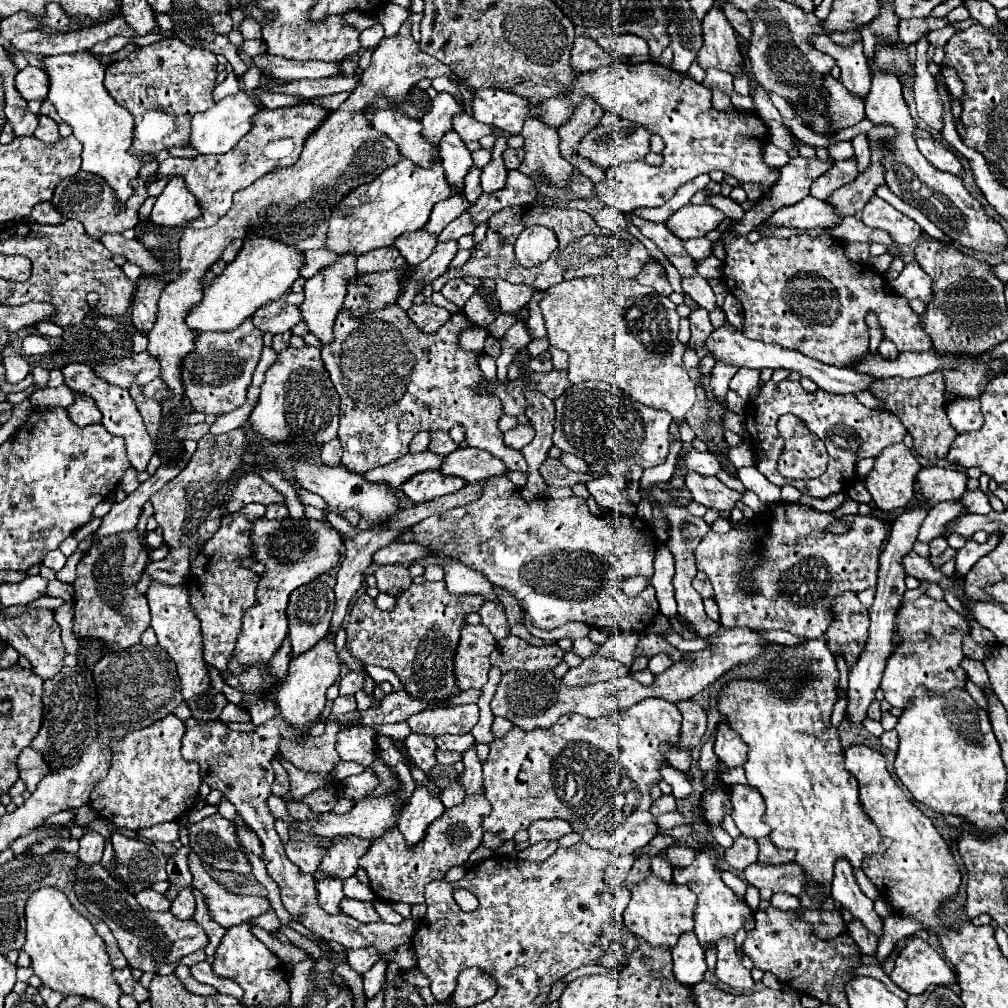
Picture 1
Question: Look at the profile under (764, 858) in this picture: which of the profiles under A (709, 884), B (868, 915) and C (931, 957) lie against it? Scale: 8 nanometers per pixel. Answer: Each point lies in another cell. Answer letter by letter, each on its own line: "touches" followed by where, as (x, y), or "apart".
A: apart
B: apart
C: apart

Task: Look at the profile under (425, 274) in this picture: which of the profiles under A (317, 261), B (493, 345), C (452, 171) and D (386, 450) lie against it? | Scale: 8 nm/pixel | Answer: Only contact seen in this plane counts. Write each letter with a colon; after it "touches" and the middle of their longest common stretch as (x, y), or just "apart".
A: apart
B: apart
C: apart
D: touches (401, 306)

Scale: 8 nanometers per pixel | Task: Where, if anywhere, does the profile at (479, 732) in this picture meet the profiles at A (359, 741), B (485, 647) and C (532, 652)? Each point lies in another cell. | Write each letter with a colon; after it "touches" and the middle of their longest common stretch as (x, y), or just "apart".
A: apart
B: touches (488, 677)
C: touches (497, 668)

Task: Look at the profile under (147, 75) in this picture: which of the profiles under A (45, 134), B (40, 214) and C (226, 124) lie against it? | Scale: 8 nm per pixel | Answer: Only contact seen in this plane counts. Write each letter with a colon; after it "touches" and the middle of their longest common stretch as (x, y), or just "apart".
A: apart
B: apart
C: touches (191, 119)

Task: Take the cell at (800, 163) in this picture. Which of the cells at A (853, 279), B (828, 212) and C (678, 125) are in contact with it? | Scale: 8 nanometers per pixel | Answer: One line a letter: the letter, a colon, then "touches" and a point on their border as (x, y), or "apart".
A: touches (738, 232)
B: touches (787, 205)
C: touches (774, 184)

